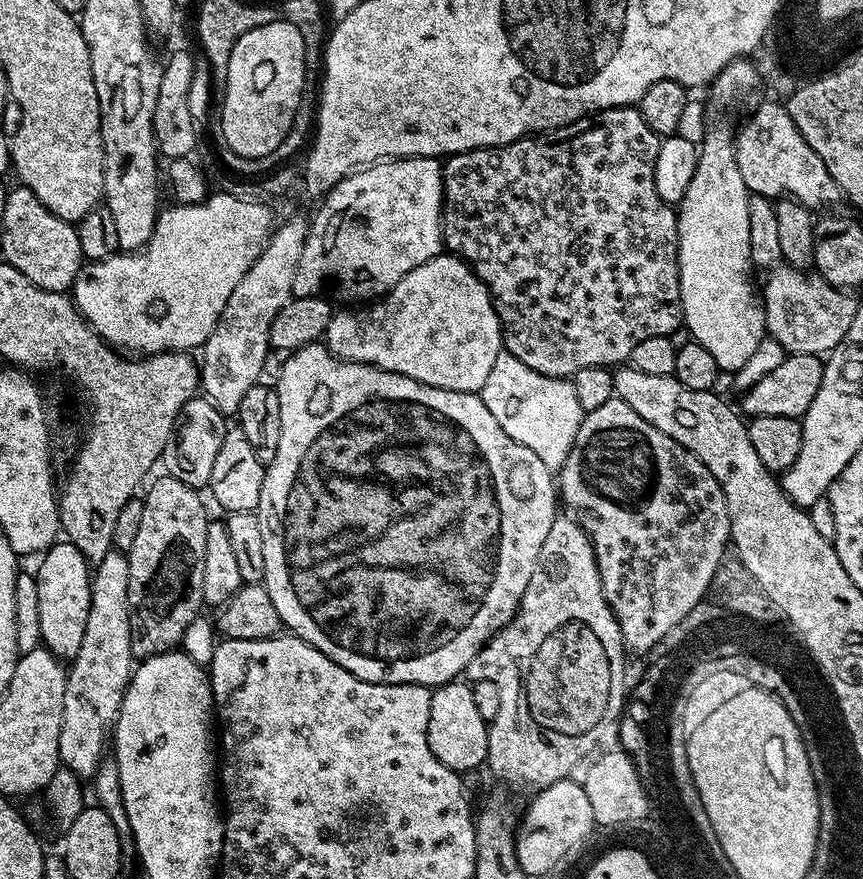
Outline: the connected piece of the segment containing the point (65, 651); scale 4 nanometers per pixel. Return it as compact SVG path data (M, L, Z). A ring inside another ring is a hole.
M67 542L53 544L39 560L40 569L35 569L34 575L38 586L38 618L42 625L40 638L49 652L53 652L61 661L71 662L78 654L78 646L82 646L82 634L86 634L86 618L90 614L90 565L82 558L80 551Z

